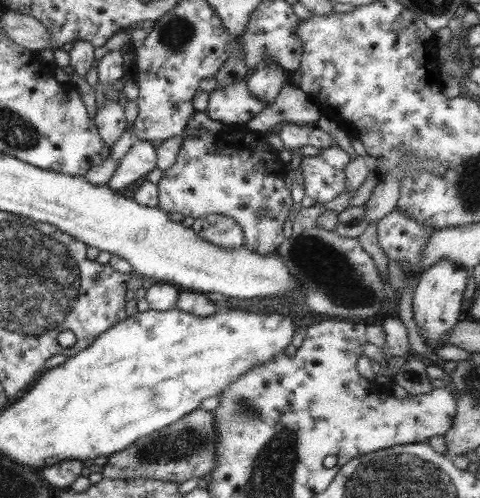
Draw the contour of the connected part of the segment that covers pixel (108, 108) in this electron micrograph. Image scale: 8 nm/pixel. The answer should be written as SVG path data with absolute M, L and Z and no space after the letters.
M105 101L97 113L95 113L95 123L97 129L101 131L101 139L109 145L109 151L113 143L123 135L123 131L129 127L125 121L125 107L123 101Z

